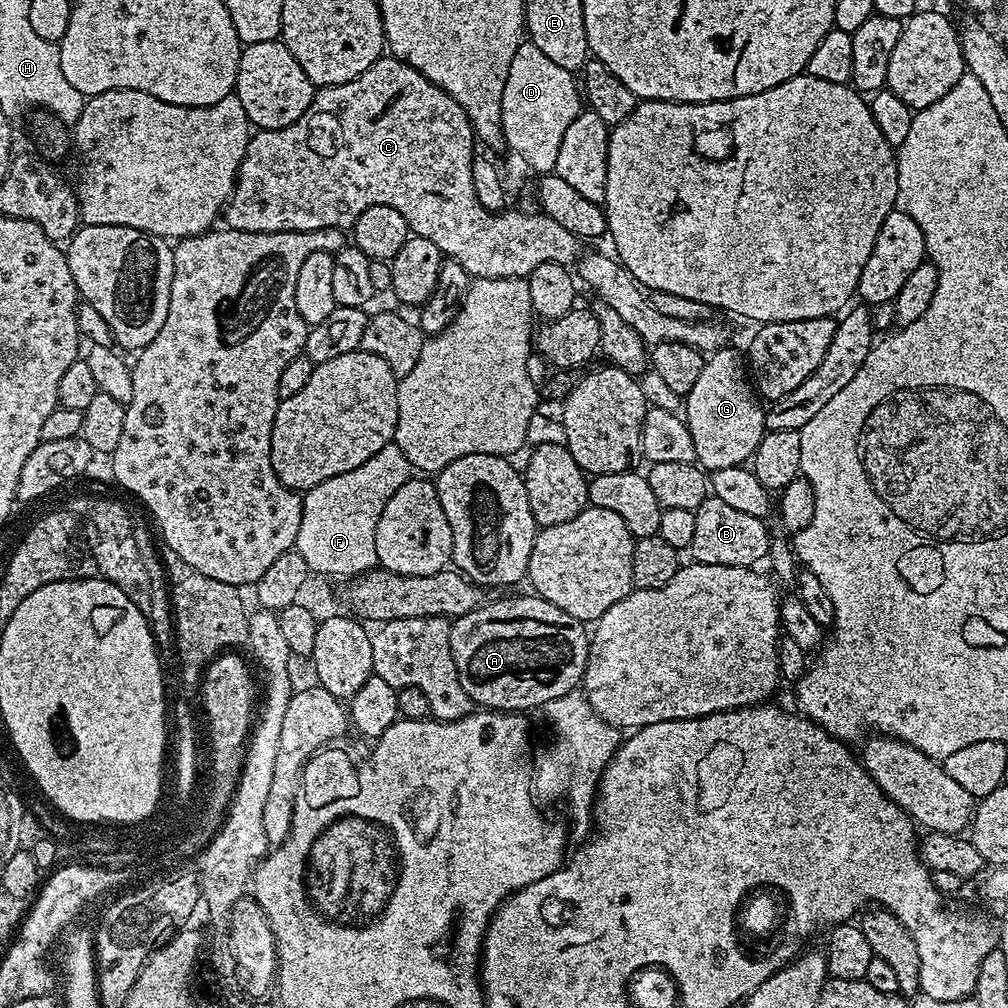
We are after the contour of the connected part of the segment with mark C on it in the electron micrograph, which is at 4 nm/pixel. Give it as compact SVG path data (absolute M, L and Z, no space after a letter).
M381 58L370 66L370 70L362 70L358 78L341 84L329 84L321 87L313 95L310 106L294 122L285 128L265 128L256 130L249 135L246 154L242 158L242 166L236 175L236 185L232 191L232 197L228 199L222 213L225 225L234 230L243 232L309 232L310 230L322 230L323 228L351 229L356 219L362 214L362 210L370 210L370 206L394 206L402 218L406 218L408 230L411 235L430 238L434 246L438 246L441 257L458 262L468 275L477 280L486 278L514 278L515 276L526 278L534 270L534 266L542 266L542 262L558 262L571 265L577 255L576 244L578 238L570 234L558 222L543 214L531 216L528 212L487 212L478 202L478 194L474 194L474 178L472 177L472 161L474 159L474 133L468 115L450 94L446 94L437 84L429 82L418 70L414 70L409 64L395 58Z

